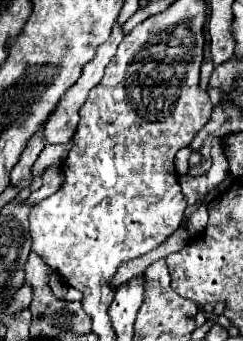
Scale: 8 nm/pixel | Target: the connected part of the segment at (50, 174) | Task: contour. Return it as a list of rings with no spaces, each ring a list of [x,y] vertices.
[[[51,166],[45,170],[43,174],[43,186],[37,190],[37,192],[31,192],[29,198],[27,198],[27,204],[29,206],[35,206],[35,202],[51,196],[53,192],[59,190],[59,186],[63,184],[63,170],[59,166]]]

